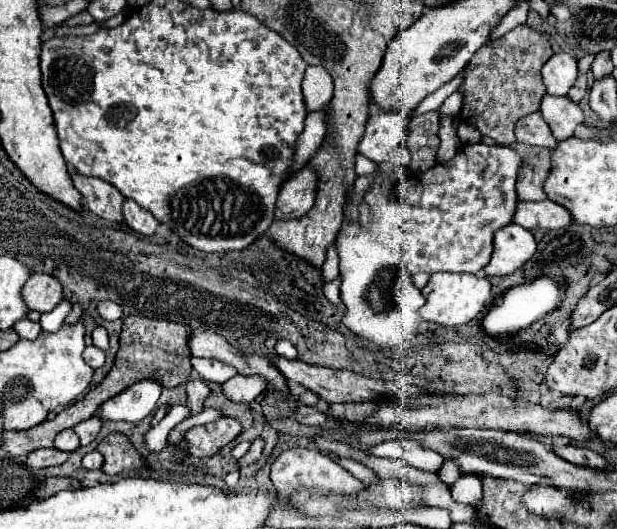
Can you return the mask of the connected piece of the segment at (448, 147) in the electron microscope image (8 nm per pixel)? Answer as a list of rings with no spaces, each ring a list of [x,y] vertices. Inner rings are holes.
[[[441,117],[441,121],[439,121],[441,145],[437,149],[437,163],[449,161],[457,153],[457,149],[461,147],[461,141],[455,131],[457,131],[457,127],[453,125],[453,117]]]

